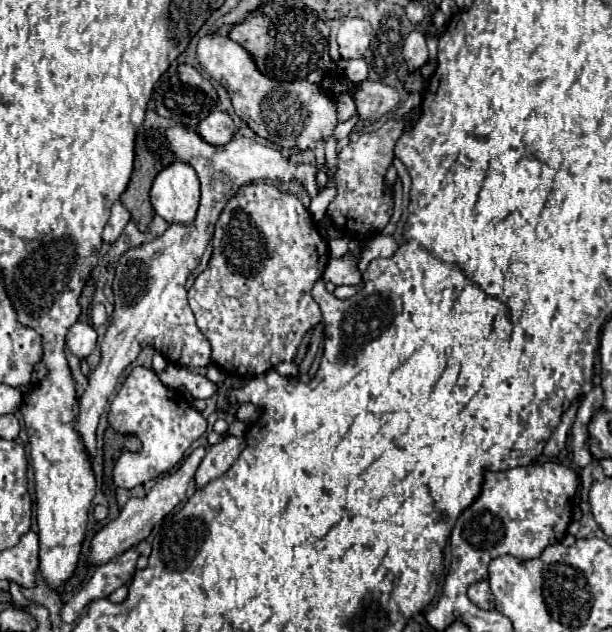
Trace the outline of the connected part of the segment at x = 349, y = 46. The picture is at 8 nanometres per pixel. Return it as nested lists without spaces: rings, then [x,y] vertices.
[[[364,18],[344,20],[338,30],[338,46],[342,58],[362,58],[372,40],[372,26]]]

